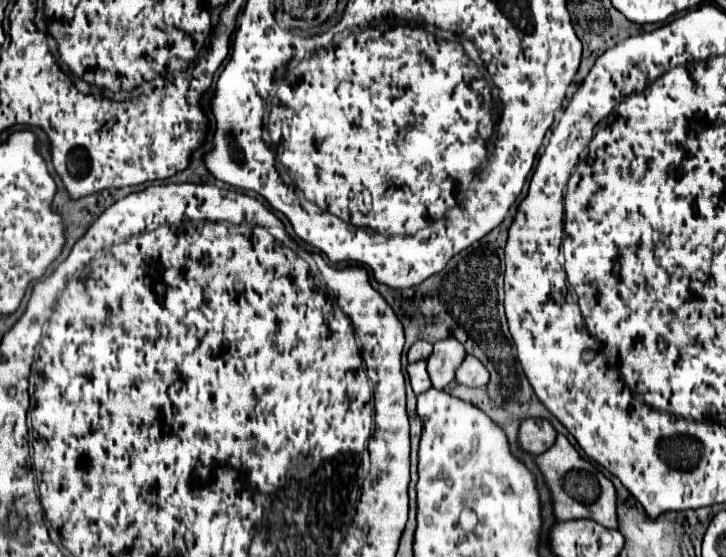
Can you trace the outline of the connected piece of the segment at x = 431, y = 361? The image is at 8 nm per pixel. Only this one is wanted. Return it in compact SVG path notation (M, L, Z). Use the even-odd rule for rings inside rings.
M455 338L435 342L433 352L427 358L427 372L433 388L443 390L449 382L453 382L455 370L463 362L463 358L465 358L465 350L461 342L457 342Z

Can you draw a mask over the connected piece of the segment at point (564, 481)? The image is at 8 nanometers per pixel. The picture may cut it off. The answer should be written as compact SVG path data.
M559 434L555 444L535 458L537 468L541 470L545 484L551 492L553 512L557 520L575 520L575 518L591 518L605 528L617 528L617 512L615 512L615 488L605 474L601 474L591 462L583 460L573 444Z

